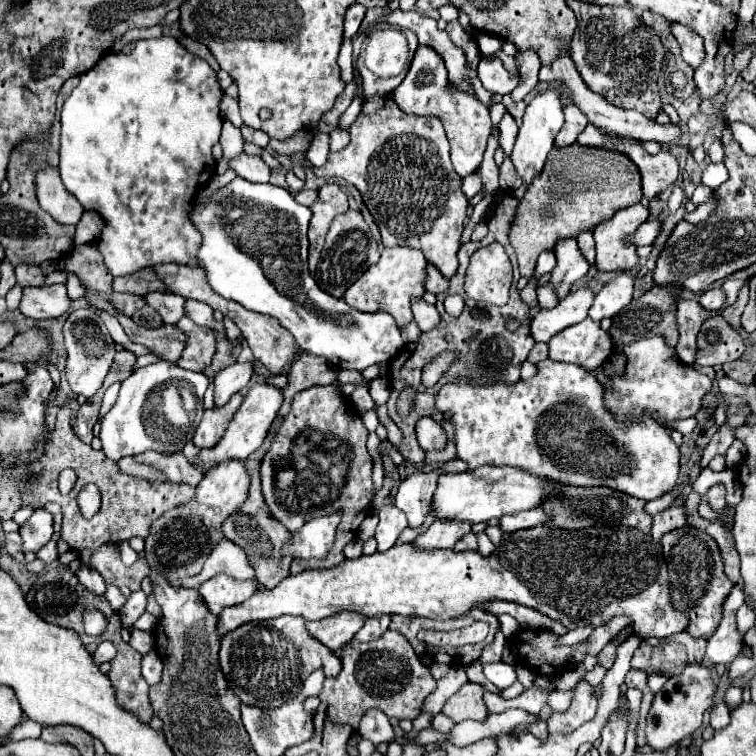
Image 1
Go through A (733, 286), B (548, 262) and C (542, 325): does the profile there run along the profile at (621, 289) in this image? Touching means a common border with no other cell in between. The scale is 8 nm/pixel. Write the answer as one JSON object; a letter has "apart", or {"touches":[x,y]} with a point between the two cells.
{"A":"apart","B":"apart","C":{"touches":[590,306]}}

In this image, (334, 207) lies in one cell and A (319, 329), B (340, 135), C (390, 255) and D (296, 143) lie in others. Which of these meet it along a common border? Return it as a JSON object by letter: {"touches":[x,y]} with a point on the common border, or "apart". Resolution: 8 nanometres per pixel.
{"A":{"touches":[308,241]},"B":"apart","C":"apart","D":"apart"}

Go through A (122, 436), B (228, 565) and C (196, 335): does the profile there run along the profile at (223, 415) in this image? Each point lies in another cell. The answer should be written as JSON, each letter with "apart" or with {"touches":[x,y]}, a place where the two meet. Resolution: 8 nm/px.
{"A":{"touches":[197,425]},"B":"apart","C":"apart"}

